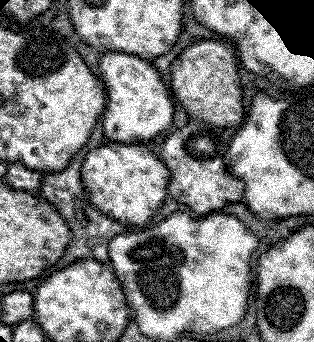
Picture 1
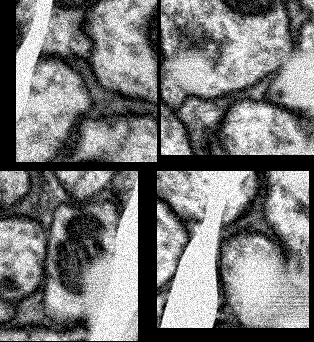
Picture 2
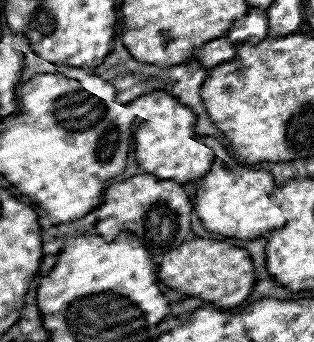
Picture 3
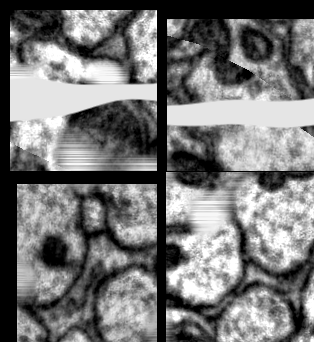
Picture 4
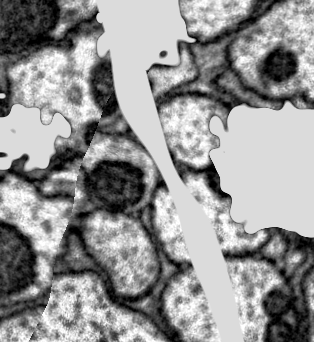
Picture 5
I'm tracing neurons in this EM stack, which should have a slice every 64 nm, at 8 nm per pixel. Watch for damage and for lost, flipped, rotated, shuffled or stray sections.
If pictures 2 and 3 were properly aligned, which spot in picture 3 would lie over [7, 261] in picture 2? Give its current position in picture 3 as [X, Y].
[70, 26]

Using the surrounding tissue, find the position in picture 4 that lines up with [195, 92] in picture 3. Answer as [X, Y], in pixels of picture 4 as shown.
[117, 252]

